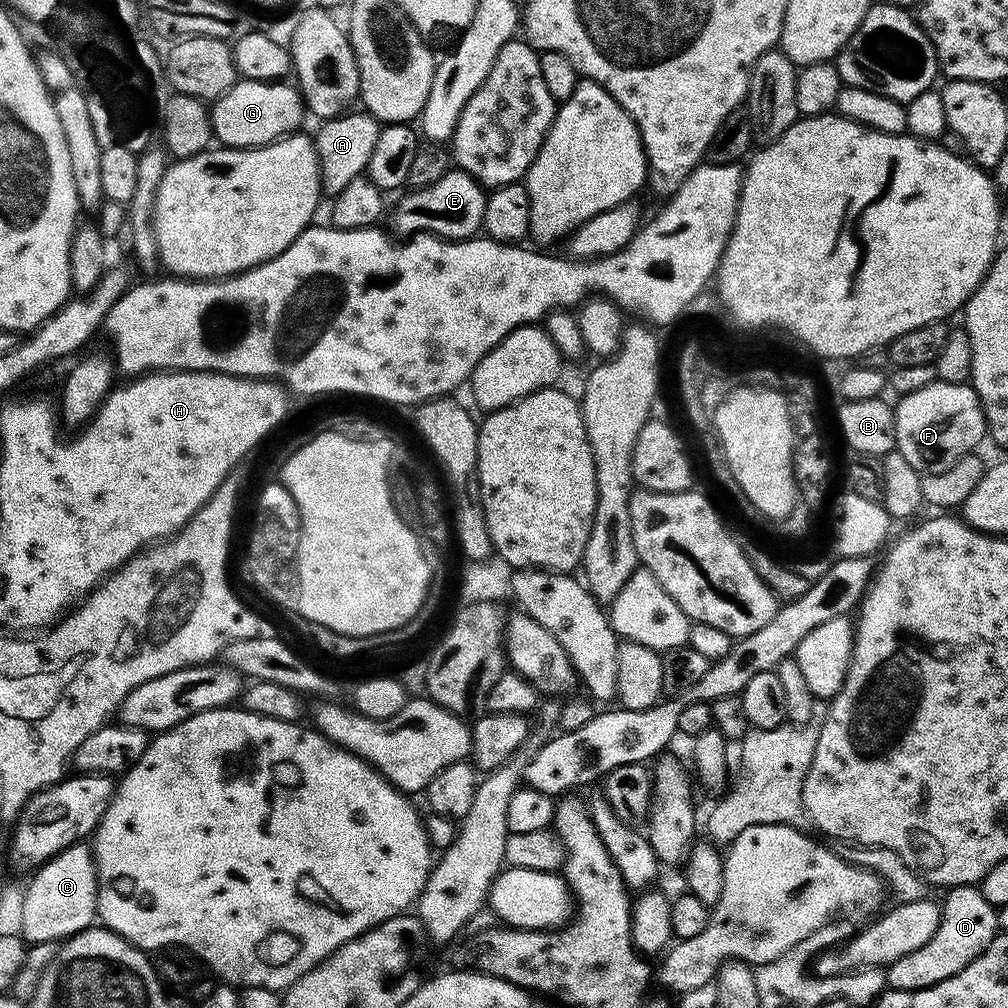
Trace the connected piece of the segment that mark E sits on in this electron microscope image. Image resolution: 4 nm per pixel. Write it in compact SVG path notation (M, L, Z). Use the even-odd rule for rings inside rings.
M450 168L431 185L411 190L412 192L404 195L393 210L391 207L389 211L388 218L391 218L389 229L393 233L416 234L422 231L455 242L471 239L481 231L487 193L476 179L462 169Z

